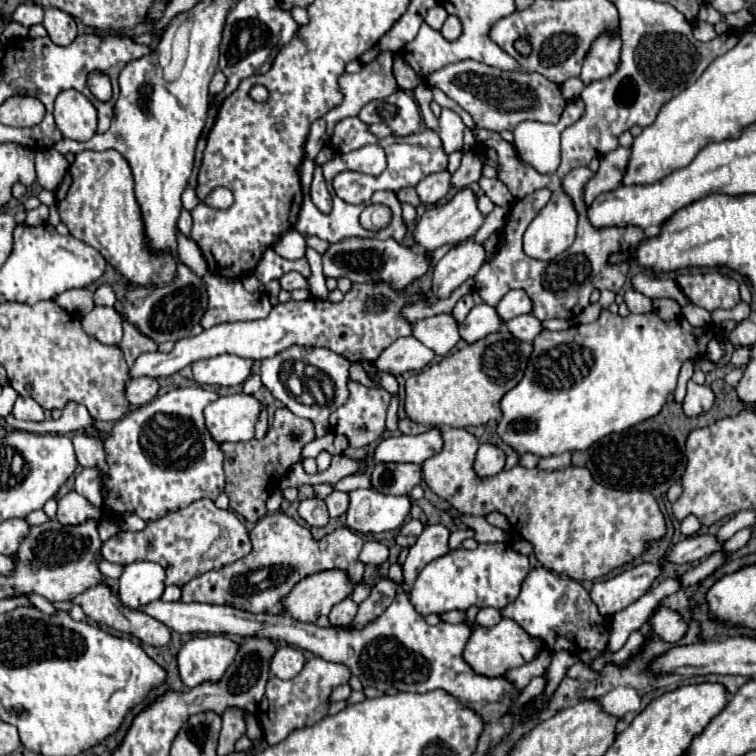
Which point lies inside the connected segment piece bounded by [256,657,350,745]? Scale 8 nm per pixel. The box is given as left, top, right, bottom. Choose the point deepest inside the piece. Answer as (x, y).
(288, 705)

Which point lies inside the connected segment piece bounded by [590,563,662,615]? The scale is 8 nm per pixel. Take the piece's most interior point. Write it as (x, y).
(613, 595)

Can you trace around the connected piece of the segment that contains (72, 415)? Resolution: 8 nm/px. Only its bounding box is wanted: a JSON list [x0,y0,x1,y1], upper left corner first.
[8,403,92,433]

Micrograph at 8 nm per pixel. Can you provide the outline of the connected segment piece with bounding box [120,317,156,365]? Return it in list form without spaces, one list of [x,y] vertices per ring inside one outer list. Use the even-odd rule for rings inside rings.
[[[122,317],[122,325],[124,325],[124,337],[122,337],[120,349],[126,355],[128,365],[132,365],[140,353],[156,351],[156,343],[152,339],[146,339],[146,335],[142,335],[138,327],[134,327],[126,317]]]

